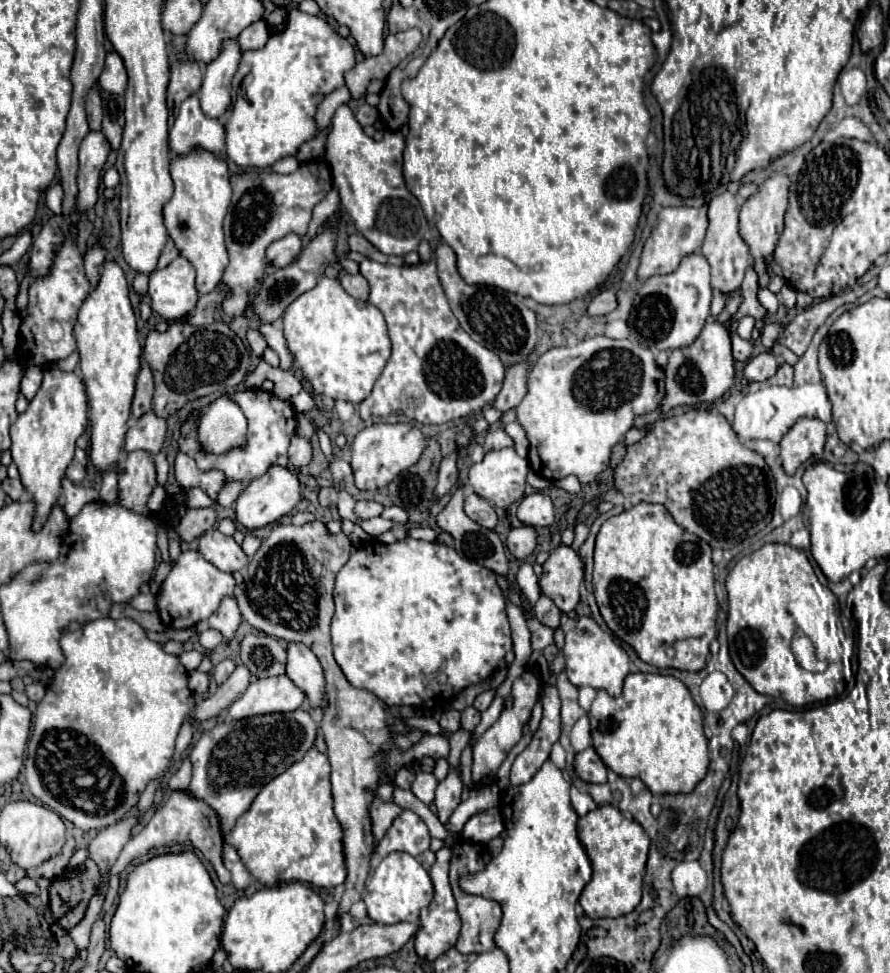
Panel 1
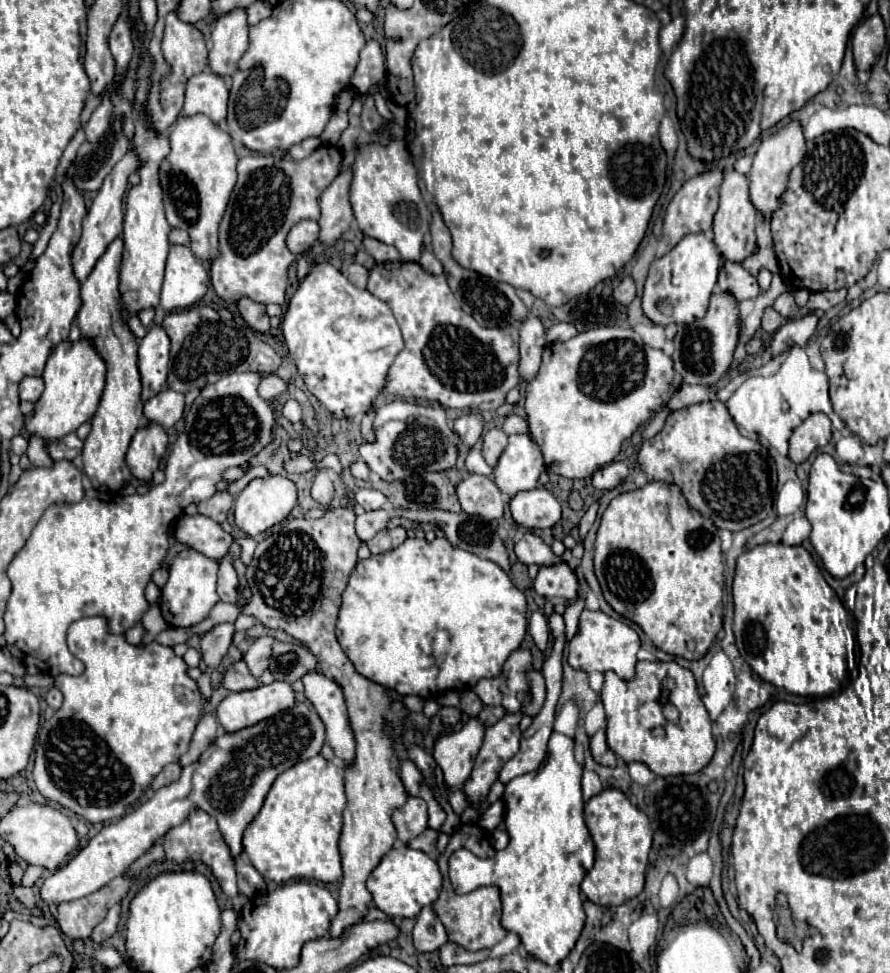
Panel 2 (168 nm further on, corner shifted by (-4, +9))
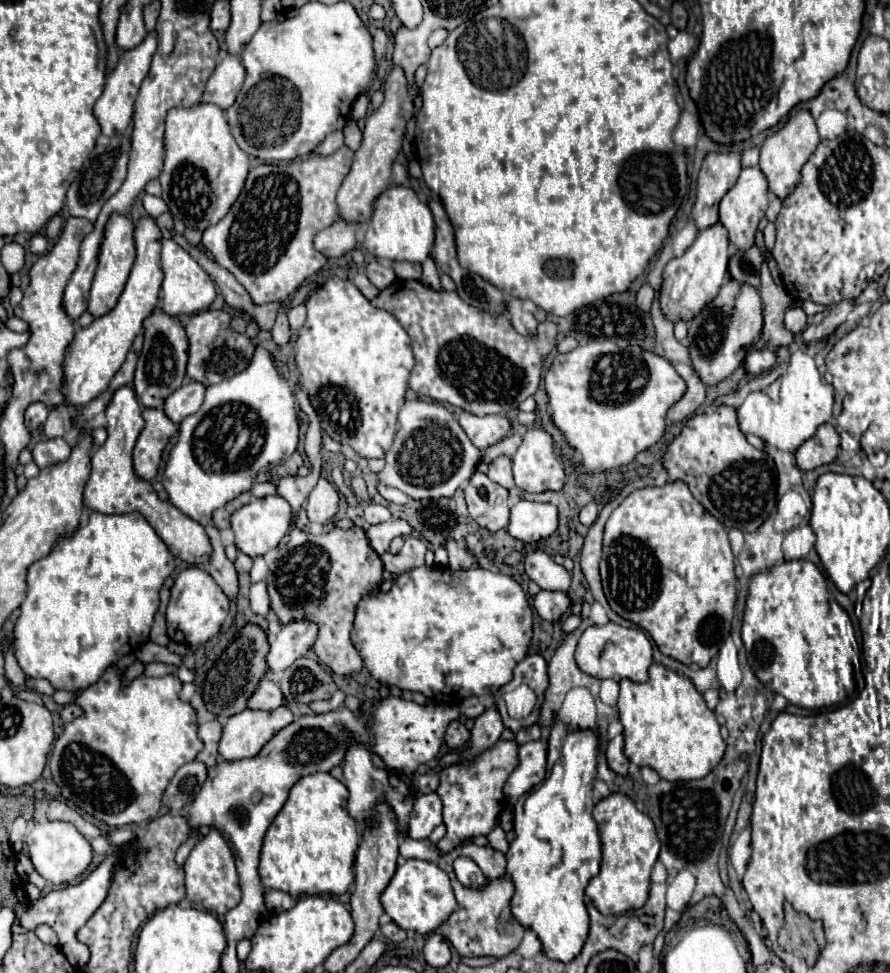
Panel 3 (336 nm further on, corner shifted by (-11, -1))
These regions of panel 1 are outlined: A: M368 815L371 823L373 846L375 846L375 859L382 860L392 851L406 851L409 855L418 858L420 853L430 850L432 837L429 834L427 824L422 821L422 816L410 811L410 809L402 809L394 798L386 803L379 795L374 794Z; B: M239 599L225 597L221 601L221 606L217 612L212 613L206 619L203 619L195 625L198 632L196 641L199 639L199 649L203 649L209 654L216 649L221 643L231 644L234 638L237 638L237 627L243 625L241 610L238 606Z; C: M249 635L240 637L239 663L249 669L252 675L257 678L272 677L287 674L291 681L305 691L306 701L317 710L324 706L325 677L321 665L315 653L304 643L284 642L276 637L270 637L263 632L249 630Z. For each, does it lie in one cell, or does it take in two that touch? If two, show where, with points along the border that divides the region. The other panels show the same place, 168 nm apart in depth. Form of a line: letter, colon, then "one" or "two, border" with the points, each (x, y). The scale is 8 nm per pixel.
A: two, border (404, 810), (388, 828), (375, 846)
B: two, border (199, 632), (202, 628), (214, 628), (221, 635), (222, 642)
C: two, border (286, 642), (285, 658), (286, 673)

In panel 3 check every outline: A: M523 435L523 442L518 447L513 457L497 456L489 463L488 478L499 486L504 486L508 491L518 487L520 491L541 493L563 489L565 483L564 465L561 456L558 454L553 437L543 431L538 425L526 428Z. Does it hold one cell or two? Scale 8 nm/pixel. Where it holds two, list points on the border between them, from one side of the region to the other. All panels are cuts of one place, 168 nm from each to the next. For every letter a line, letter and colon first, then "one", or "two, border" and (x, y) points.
A: two, border (511, 457), (512, 477), (515, 486)

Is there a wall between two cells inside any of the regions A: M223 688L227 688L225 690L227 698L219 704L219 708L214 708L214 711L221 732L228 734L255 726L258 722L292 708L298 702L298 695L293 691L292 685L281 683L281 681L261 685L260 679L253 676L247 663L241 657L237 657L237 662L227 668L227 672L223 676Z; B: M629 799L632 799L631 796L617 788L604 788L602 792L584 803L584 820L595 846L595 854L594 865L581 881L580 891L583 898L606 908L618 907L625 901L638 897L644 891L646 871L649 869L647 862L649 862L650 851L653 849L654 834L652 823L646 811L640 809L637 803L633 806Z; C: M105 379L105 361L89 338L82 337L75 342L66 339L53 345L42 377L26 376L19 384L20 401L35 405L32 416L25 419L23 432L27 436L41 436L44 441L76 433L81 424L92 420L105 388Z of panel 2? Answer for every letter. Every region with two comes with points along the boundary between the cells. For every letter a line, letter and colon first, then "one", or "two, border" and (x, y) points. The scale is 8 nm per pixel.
A: two, border (260, 684), (252, 690), (230, 691), (227, 693)
B: one
C: two, border (42, 377), (43, 390), (36, 403)

